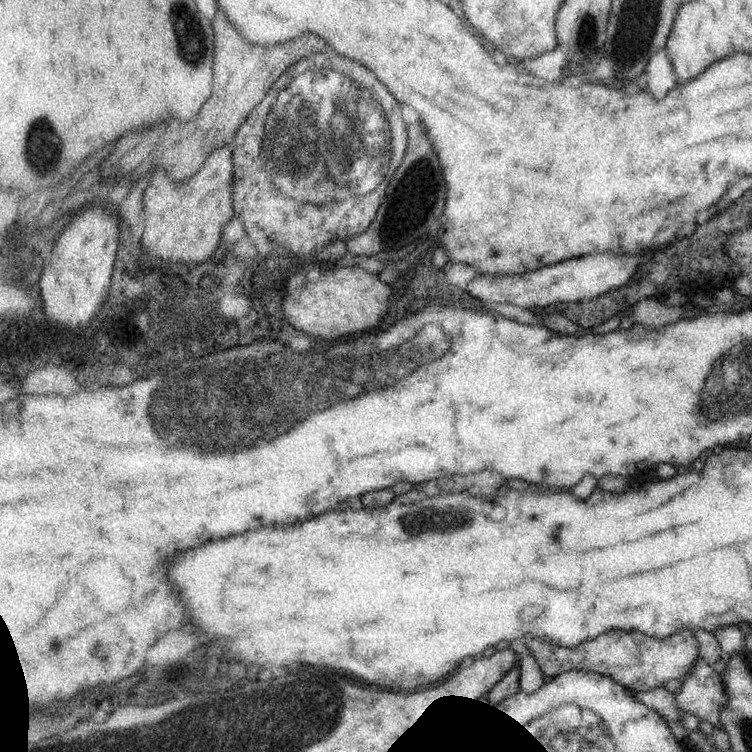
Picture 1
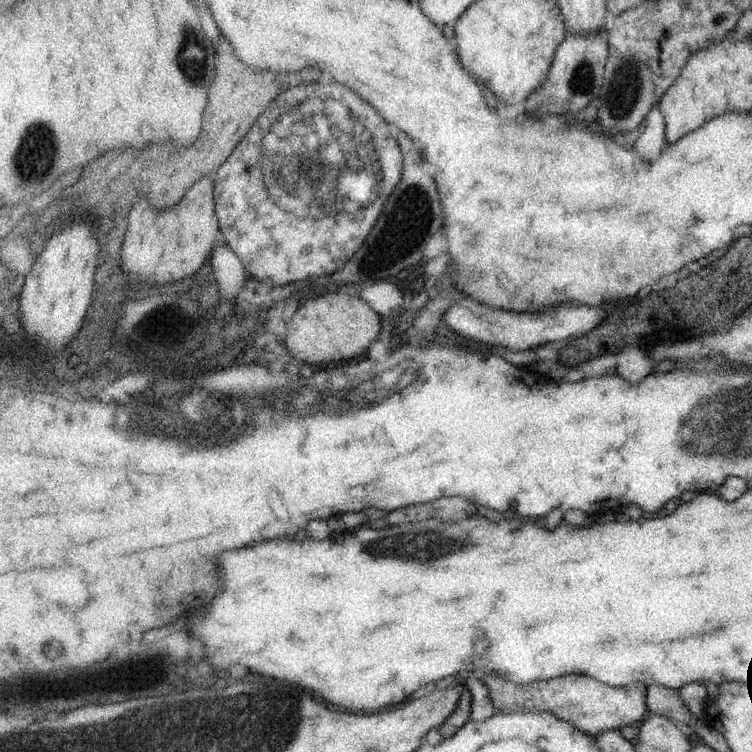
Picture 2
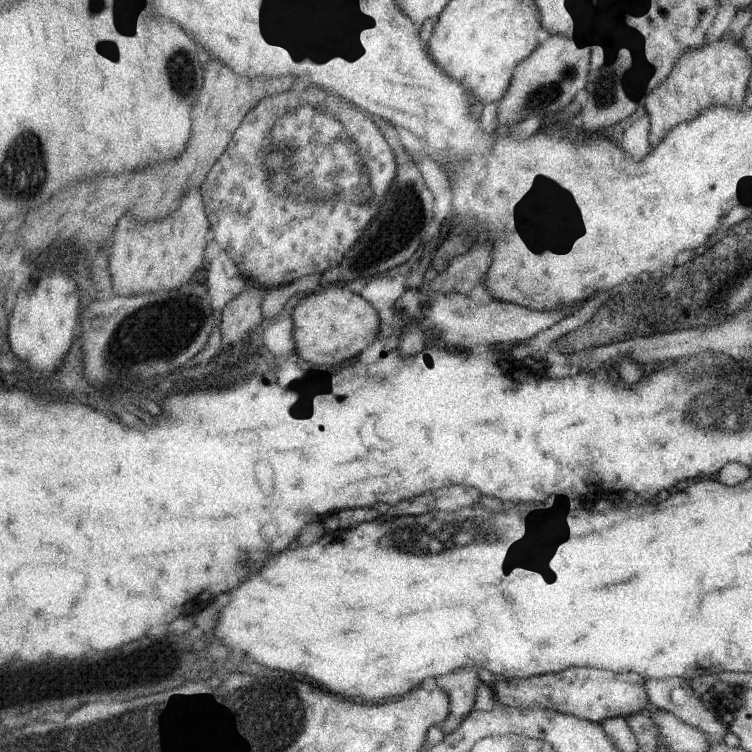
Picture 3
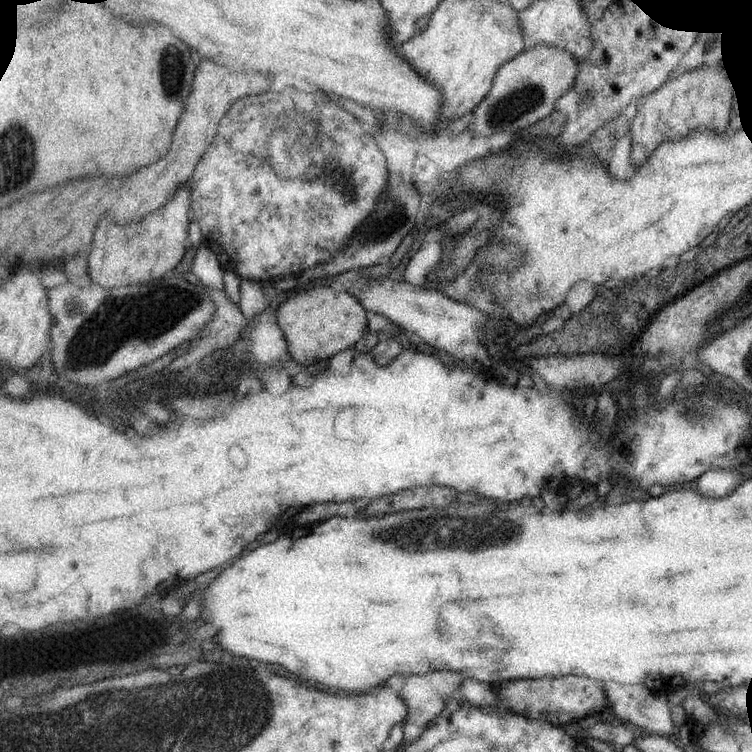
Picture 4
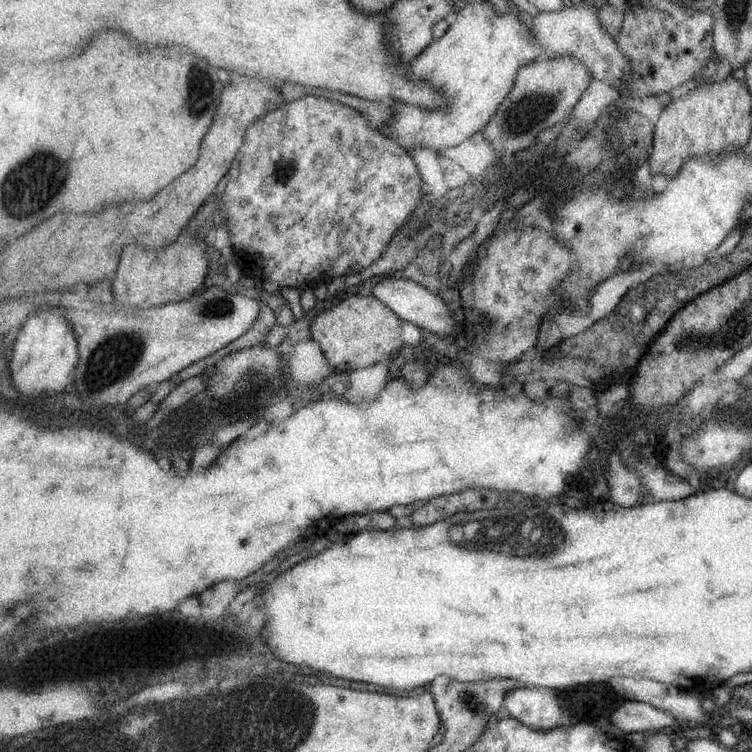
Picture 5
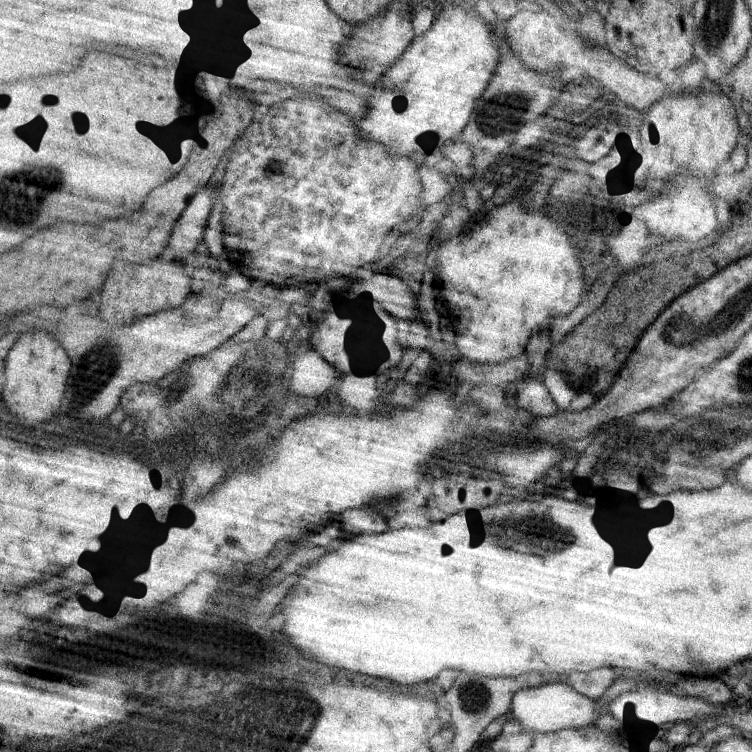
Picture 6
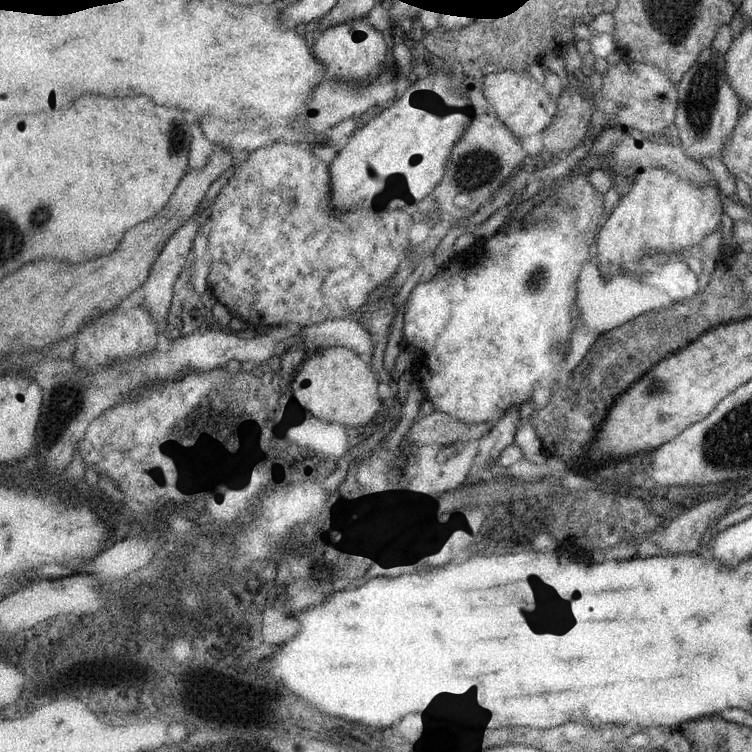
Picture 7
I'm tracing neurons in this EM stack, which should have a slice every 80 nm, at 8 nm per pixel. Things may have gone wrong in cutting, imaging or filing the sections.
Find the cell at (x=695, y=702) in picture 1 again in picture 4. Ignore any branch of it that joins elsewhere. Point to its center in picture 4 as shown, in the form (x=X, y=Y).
(x=659, y=751)

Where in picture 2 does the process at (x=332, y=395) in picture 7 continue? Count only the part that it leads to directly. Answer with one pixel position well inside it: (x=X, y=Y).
(x=336, y=327)

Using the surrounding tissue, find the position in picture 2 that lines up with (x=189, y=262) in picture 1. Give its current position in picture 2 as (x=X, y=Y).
(x=173, y=270)

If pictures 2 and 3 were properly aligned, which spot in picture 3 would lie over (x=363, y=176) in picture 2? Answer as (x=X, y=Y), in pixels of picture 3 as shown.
(x=352, y=171)

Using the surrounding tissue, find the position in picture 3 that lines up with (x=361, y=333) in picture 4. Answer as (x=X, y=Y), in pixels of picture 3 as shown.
(x=383, y=337)

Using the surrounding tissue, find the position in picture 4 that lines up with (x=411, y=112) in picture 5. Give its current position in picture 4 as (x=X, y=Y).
(x=386, y=106)

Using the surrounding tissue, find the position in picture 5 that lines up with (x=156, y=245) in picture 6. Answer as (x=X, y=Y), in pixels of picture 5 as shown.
(x=166, y=242)

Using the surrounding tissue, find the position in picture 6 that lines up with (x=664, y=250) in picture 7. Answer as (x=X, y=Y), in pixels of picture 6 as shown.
(x=683, y=187)

